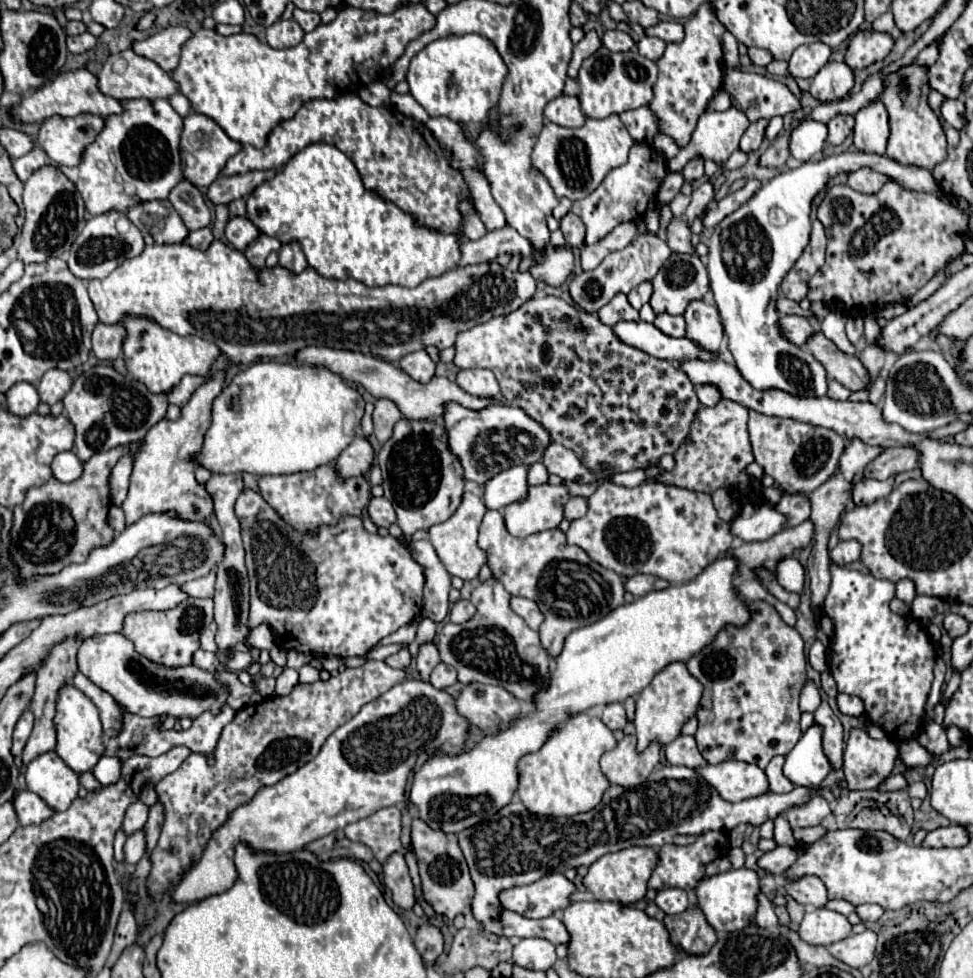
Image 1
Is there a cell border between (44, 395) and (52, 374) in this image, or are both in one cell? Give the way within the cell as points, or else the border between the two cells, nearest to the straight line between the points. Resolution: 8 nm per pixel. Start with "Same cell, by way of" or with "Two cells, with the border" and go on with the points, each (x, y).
Same cell, by way of (50, 386)

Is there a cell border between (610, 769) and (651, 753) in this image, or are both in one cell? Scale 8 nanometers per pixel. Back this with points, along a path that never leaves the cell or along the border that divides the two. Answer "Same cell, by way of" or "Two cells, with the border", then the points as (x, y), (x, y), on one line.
Same cell, by way of (631, 767)

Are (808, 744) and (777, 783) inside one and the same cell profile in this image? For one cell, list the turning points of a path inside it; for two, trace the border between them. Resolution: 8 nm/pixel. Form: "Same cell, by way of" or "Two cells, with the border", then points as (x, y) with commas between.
Two cells, with the border (784, 756), (783, 773), (796, 786)

